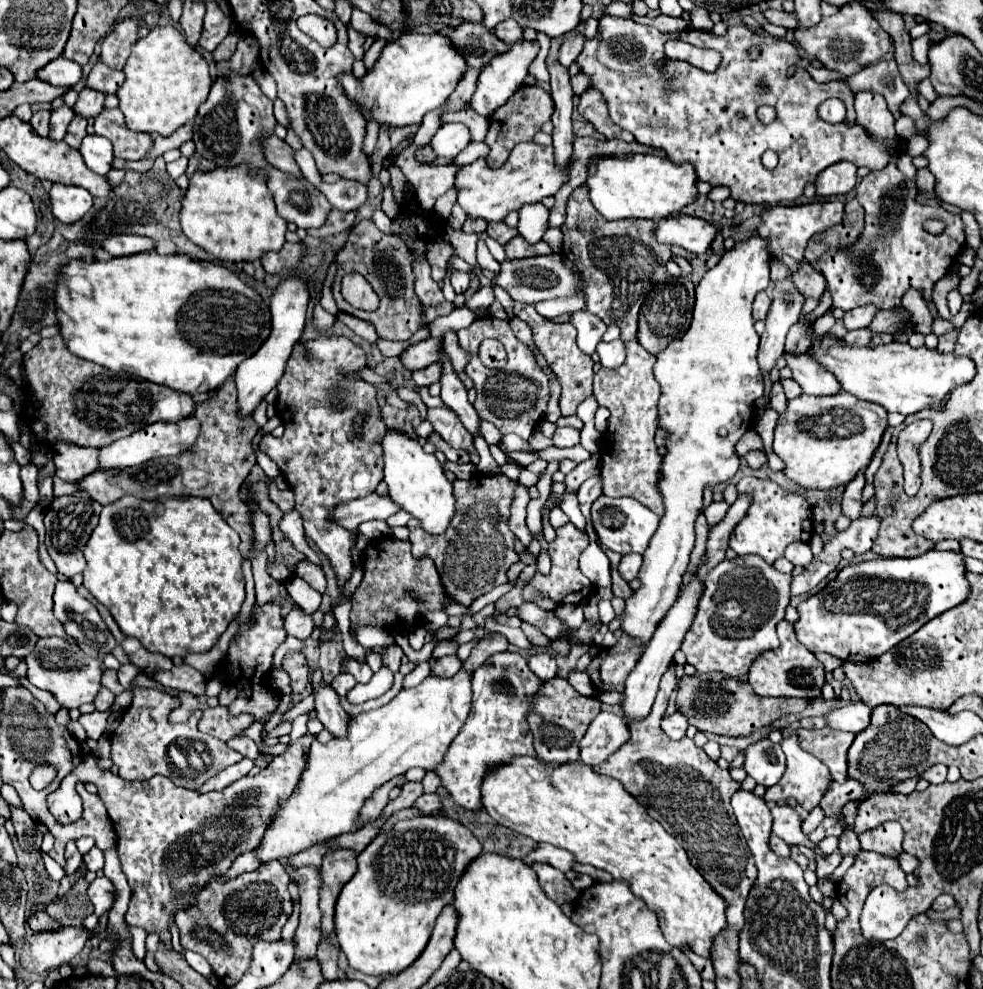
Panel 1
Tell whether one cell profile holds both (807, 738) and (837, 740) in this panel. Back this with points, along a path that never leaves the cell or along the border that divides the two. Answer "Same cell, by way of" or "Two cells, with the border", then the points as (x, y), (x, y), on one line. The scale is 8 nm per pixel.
Same cell, by way of (809, 740)

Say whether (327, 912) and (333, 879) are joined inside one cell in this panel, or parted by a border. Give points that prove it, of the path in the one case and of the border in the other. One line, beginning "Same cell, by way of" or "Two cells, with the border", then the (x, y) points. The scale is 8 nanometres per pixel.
Same cell, by way of (331, 896)

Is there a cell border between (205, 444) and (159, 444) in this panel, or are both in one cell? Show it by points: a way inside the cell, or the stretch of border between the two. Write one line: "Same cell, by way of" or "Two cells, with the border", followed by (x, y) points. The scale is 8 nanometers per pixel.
Two cells, with the border (97, 470), (122, 470), (123, 468), (141, 465), (155, 458), (184, 454), (184, 451), (187, 451), (195, 443), (201, 427), (201, 423), (191, 416)

